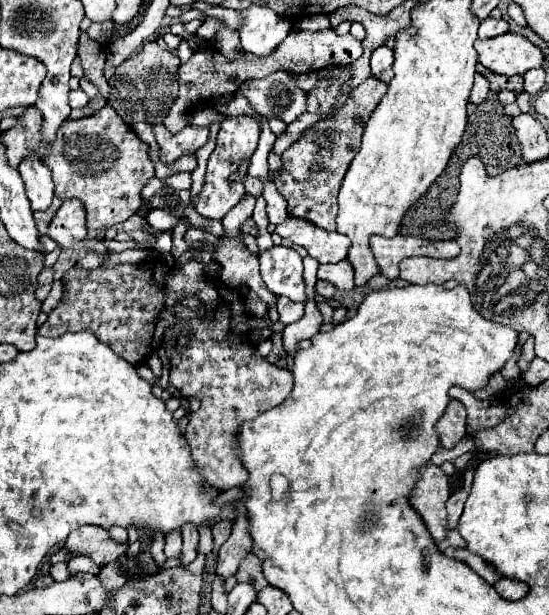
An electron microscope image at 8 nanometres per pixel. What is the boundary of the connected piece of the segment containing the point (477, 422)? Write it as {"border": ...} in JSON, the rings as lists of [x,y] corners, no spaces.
{"border":[[[453,386],[449,390],[449,394],[453,398],[457,398],[459,402],[463,402],[465,410],[467,410],[467,430],[473,434],[477,428],[487,428],[487,426],[495,426],[497,420],[501,420],[507,412],[505,406],[501,404],[491,404],[491,402],[483,402],[477,400],[471,392],[467,392],[465,388]]]}

